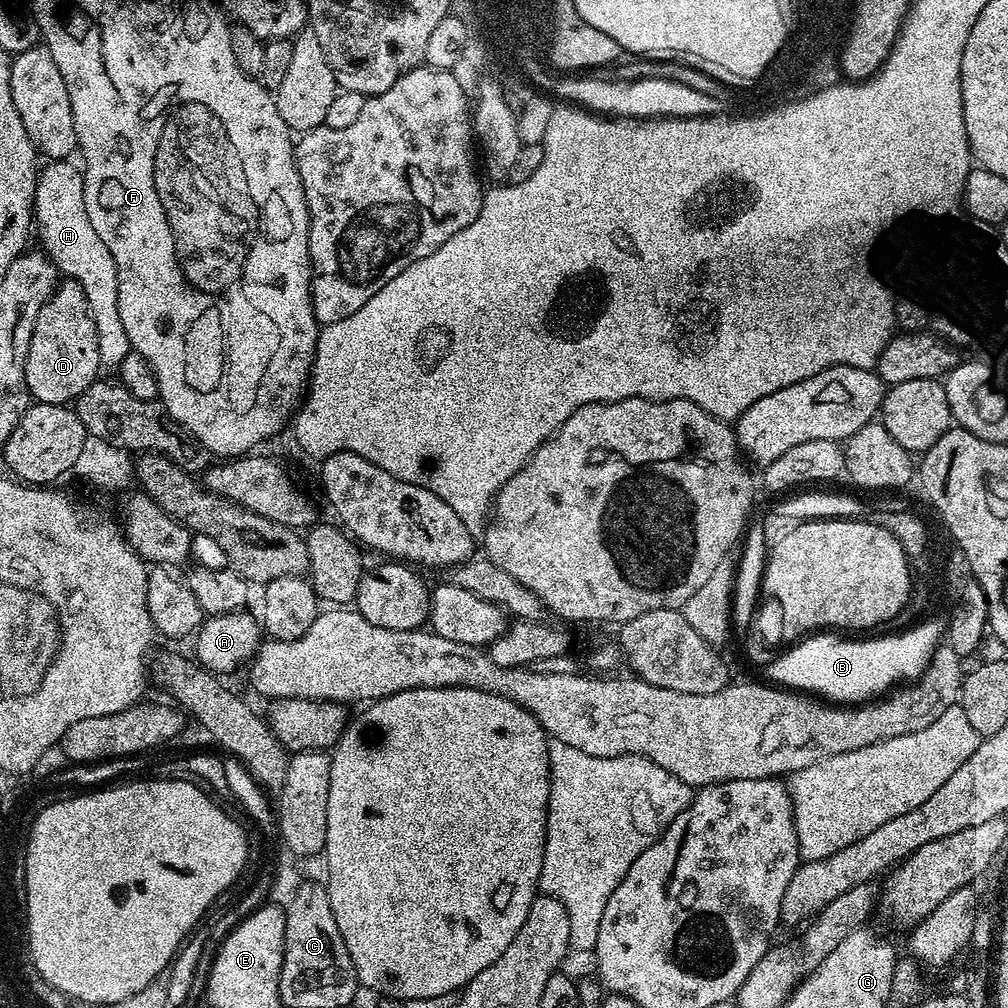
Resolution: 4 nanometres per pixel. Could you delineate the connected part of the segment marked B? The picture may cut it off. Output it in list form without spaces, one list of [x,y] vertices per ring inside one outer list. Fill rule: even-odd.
[[[947,617],[923,619],[884,638],[837,640],[837,635],[818,632],[795,643],[767,665],[775,685],[815,694],[839,704],[865,703],[887,693],[896,685],[911,682],[931,663],[933,654],[947,633]]]

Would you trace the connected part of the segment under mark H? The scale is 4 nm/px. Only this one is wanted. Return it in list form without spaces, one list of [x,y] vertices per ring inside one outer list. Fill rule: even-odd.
[[[54,160],[45,163],[39,169],[38,175],[36,177],[36,203],[34,205],[34,224],[38,229],[38,236],[40,232],[40,244],[39,247],[42,249],[45,256],[49,256],[52,259],[53,264],[56,265],[57,269],[67,279],[78,282],[78,286],[82,286],[82,294],[86,294],[86,302],[88,303],[88,309],[90,314],[94,318],[94,330],[98,334],[98,358],[100,359],[101,365],[105,369],[112,368],[115,369],[121,362],[122,358],[126,358],[126,354],[132,351],[132,343],[130,338],[126,338],[126,330],[122,327],[122,318],[118,318],[118,272],[114,266],[114,254],[110,254],[110,250],[106,250],[106,242],[102,242],[102,238],[98,238],[97,232],[94,230],[94,225],[90,223],[90,218],[86,215],[86,198],[84,197],[84,173],[79,167],[76,168],[72,165],[72,162],[68,160]]]

